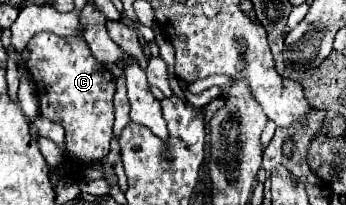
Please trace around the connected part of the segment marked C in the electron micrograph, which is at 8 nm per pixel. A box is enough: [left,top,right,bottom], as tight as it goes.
[26,31,114,163]

